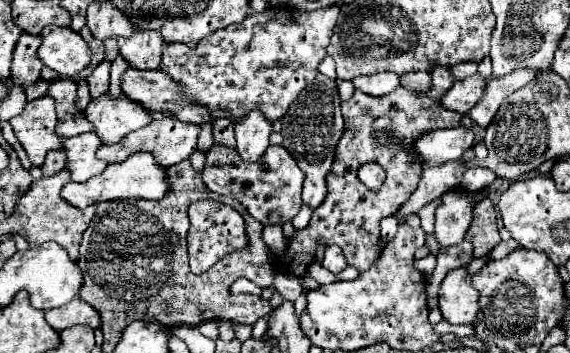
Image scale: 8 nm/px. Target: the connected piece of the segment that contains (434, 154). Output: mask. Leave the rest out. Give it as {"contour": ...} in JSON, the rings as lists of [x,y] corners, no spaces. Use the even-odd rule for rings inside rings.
{"contour":[[[466,127],[434,129],[424,133],[416,141],[416,151],[420,155],[422,167],[442,165],[442,161],[458,159],[466,149],[474,145],[474,133]]]}

